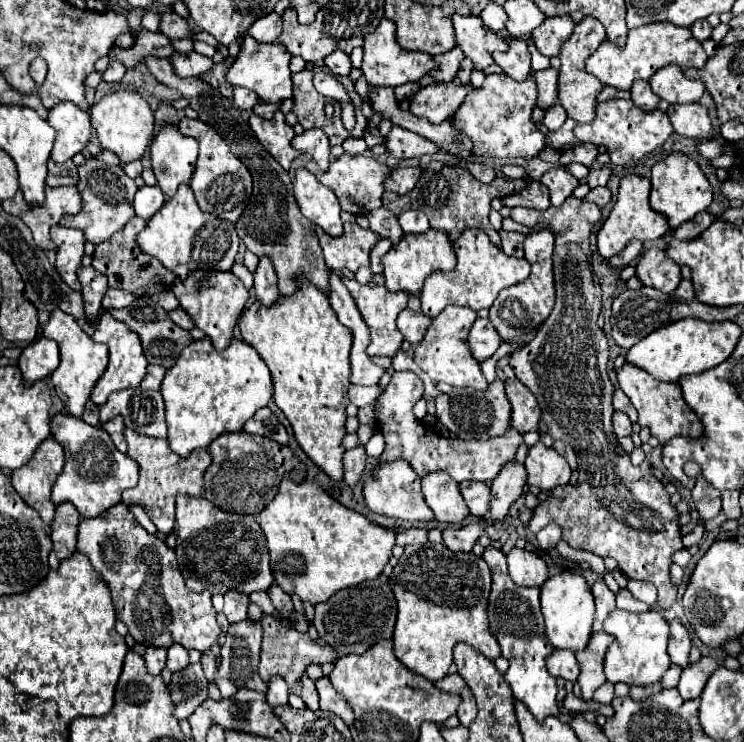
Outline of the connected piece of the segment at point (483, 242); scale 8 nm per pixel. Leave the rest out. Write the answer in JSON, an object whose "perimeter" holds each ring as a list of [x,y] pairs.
{"perimeter":[[[464,229],[462,235],[454,241],[458,263],[452,271],[434,271],[430,277],[426,277],[420,301],[422,301],[422,313],[428,317],[438,315],[448,305],[464,305],[474,311],[490,309],[498,293],[514,283],[524,281],[530,275],[530,263],[526,259],[516,259],[496,245],[490,243],[488,235],[482,229]]]}

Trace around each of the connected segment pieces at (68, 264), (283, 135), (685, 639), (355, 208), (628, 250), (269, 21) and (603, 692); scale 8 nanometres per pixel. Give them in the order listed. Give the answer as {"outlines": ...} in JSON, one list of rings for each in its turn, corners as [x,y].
{"outlines":[[[[54,225],[50,229],[52,241],[56,243],[56,271],[60,273],[62,281],[74,291],[80,291],[80,281],[76,277],[76,269],[84,257],[84,237],[76,229],[68,229],[62,225]]],[[[276,111],[274,117],[268,119],[268,121],[252,115],[250,121],[248,121],[248,125],[250,125],[250,129],[254,131],[254,135],[258,137],[258,141],[262,143],[262,147],[264,147],[286,171],[290,169],[292,161],[302,155],[302,153],[298,153],[298,151],[292,149],[290,141],[292,141],[292,137],[294,137],[294,131],[292,131],[292,127],[284,121],[284,115],[282,115],[280,111]]],[[[674,619],[670,621],[670,641],[668,641],[668,655],[672,665],[678,665],[680,669],[688,667],[688,653],[690,653],[690,637],[686,627]]],[[[344,153],[340,159],[332,161],[328,171],[320,171],[318,165],[314,165],[312,161],[308,161],[306,167],[310,171],[314,171],[314,175],[318,177],[318,181],[322,185],[330,187],[336,193],[336,197],[338,197],[338,201],[342,205],[342,211],[348,211],[348,213],[354,213],[354,215],[366,215],[372,209],[378,209],[382,205],[384,179],[392,173],[392,169],[388,165],[382,165],[372,157],[350,155],[350,153]]],[[[630,241],[624,247],[624,251],[618,253],[618,255],[614,255],[612,259],[608,259],[608,263],[612,267],[626,267],[626,265],[630,265],[640,255],[640,251],[642,251],[642,243],[640,241]]],[[[268,13],[254,21],[248,29],[248,35],[254,37],[258,43],[274,43],[282,31],[282,19],[278,13]]],[[[608,681],[594,693],[594,699],[598,701],[598,703],[604,703],[604,705],[608,705],[612,699],[614,699],[614,685],[610,685]]]]}

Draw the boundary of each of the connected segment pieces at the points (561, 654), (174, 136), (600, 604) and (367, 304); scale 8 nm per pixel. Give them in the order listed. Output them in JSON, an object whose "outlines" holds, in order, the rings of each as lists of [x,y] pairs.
{"outlines":[[[[566,649],[552,651],[552,655],[546,659],[546,667],[554,677],[562,677],[562,679],[572,681],[572,683],[578,679],[578,673],[580,673],[574,653],[570,653]]],[[[164,127],[150,145],[152,171],[166,199],[172,199],[178,185],[188,183],[198,159],[198,141],[184,137],[176,127]]],[[[602,579],[592,585],[592,595],[594,595],[594,601],[596,601],[596,617],[594,619],[596,619],[596,627],[598,627],[594,631],[602,631],[600,629],[602,621],[606,619],[606,615],[610,615],[616,609],[616,597]]],[[[342,277],[342,283],[348,287],[350,295],[354,297],[356,305],[358,305],[358,311],[362,315],[362,319],[366,321],[368,329],[370,329],[370,337],[372,337],[372,343],[370,343],[370,349],[368,353],[370,355],[384,355],[384,357],[394,357],[404,341],[404,335],[398,331],[396,327],[396,317],[402,309],[406,309],[408,305],[408,293],[406,291],[398,291],[398,293],[390,293],[384,285],[384,277],[374,277],[368,285],[360,285],[356,279],[348,279],[348,277]]]]}

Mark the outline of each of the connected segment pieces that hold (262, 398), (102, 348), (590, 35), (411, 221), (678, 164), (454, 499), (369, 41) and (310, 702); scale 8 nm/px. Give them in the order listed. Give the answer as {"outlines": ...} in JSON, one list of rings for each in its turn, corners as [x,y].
{"outlines":[[[[206,337],[202,341],[190,343],[190,347],[186,347],[182,351],[182,355],[178,357],[178,361],[166,371],[166,375],[162,379],[160,393],[162,393],[164,405],[166,405],[168,445],[170,445],[170,449],[176,455],[188,457],[194,449],[208,447],[222,433],[240,431],[244,427],[244,423],[260,407],[268,405],[268,401],[272,399],[272,377],[270,377],[270,371],[268,371],[266,363],[262,361],[262,357],[250,345],[246,345],[244,341],[232,339],[232,343],[228,345],[228,349],[224,349],[224,351],[218,353],[212,347],[210,339]]],[[[60,309],[50,313],[50,319],[48,319],[48,323],[46,323],[46,327],[44,327],[42,333],[44,333],[44,337],[56,341],[58,347],[60,347],[60,365],[50,375],[50,379],[54,383],[54,389],[56,389],[56,395],[62,399],[62,403],[66,405],[66,409],[68,409],[70,415],[82,417],[84,405],[90,399],[90,393],[92,393],[96,381],[106,371],[106,365],[108,365],[108,349],[106,349],[106,345],[94,343],[80,329],[80,325],[76,323],[76,319],[72,315],[62,313]]],[[[584,17],[576,27],[574,33],[568,37],[568,41],[560,49],[560,75],[558,75],[558,103],[566,109],[568,117],[574,119],[576,123],[590,123],[596,113],[596,95],[602,89],[602,83],[590,75],[584,69],[584,61],[588,59],[590,53],[598,49],[598,45],[606,39],[604,27],[598,19],[594,17]]],[[[404,211],[402,215],[398,215],[398,221],[404,233],[424,233],[430,229],[428,217],[422,211]]],[[[670,153],[666,159],[658,161],[652,167],[652,191],[650,191],[650,207],[656,213],[662,213],[672,229],[694,219],[696,213],[702,213],[712,203],[712,187],[698,163],[682,153]]],[[[428,473],[428,477],[422,479],[422,493],[440,523],[458,525],[470,515],[458,483],[448,473]]],[[[382,19],[374,33],[364,37],[364,61],[362,61],[362,73],[368,79],[370,85],[378,87],[398,87],[408,81],[418,81],[424,75],[428,75],[436,67],[436,61],[428,53],[410,53],[404,51],[400,45],[396,45],[394,37],[394,23],[390,19]]],[[[304,673],[302,675],[302,699],[304,699],[304,703],[306,703],[306,707],[308,709],[312,709],[312,711],[318,711],[320,707],[318,707],[318,691],[314,689],[314,681]]]]}

